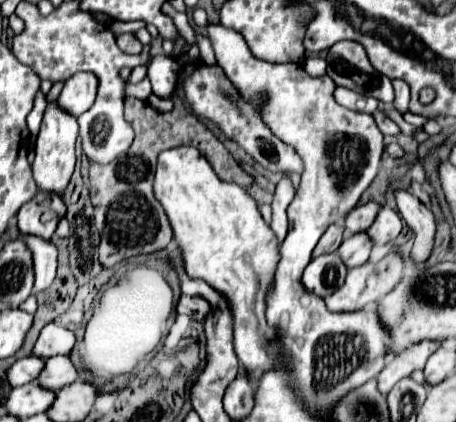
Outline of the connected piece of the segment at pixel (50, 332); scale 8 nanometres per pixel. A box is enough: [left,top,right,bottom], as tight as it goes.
[32,322,76,360]

